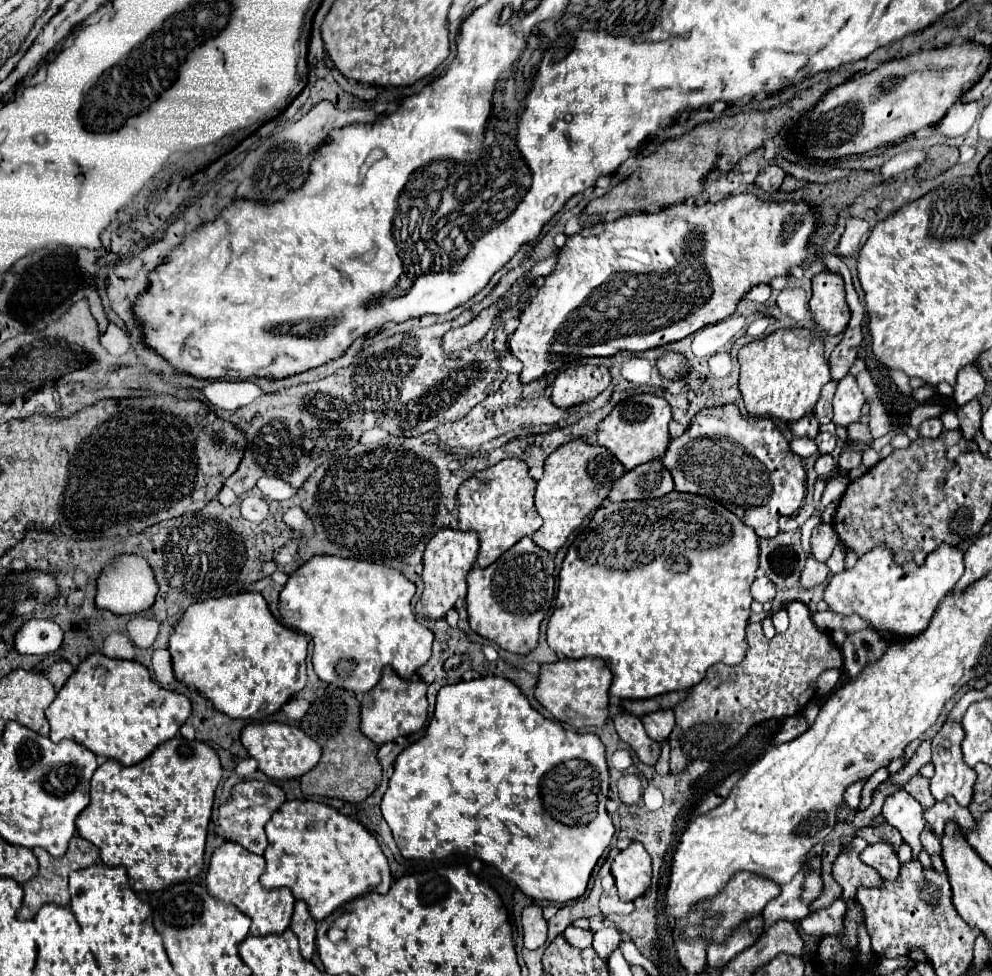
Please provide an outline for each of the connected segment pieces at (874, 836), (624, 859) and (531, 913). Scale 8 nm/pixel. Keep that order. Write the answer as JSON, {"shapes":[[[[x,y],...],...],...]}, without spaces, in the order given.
{"shapes":[[[[888,823],[876,825],[876,827],[868,827],[856,833],[858,837],[864,837],[868,843],[890,843],[894,849],[898,849],[902,845],[902,837],[900,831]]],[[[632,841],[612,861],[612,875],[622,901],[634,901],[650,887],[652,861],[640,841]]],[[[530,905],[522,911],[522,929],[524,929],[524,947],[538,949],[546,941],[546,921],[538,905]]]]}

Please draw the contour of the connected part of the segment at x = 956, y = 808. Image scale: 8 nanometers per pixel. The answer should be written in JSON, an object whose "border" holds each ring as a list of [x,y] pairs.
{"border":[[[946,797],[942,801],[936,801],[932,807],[928,807],[924,813],[924,821],[926,821],[926,825],[932,827],[932,831],[938,839],[942,837],[944,825],[948,821],[954,821],[964,831],[970,831],[976,825],[976,819],[970,815],[970,811],[962,805],[956,805],[954,797]]]}

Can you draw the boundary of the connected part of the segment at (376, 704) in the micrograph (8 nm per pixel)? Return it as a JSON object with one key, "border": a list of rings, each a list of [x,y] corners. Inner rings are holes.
{"border":[[[384,667],[380,683],[364,695],[360,707],[360,731],[376,745],[384,745],[388,741],[394,741],[396,737],[420,731],[426,723],[426,715],[428,715],[428,701],[424,681],[402,679],[394,673],[394,669]]]}

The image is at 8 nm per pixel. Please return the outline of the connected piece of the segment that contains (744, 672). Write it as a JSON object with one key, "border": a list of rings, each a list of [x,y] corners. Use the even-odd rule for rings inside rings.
{"border":[[[792,601],[788,605],[788,617],[790,617],[790,627],[784,633],[776,633],[776,637],[772,637],[772,639],[766,639],[762,633],[762,625],[758,621],[752,621],[746,629],[746,639],[750,645],[746,659],[734,667],[728,667],[724,663],[712,665],[706,671],[704,679],[688,691],[686,699],[674,707],[676,725],[668,737],[670,771],[680,773],[690,761],[712,759],[716,753],[722,753],[728,747],[736,745],[748,733],[750,727],[758,725],[764,719],[792,715],[796,711],[802,711],[804,705],[812,699],[812,695],[816,691],[816,679],[820,677],[820,673],[826,669],[842,667],[840,649],[834,645],[830,633],[826,633],[814,625],[814,621],[810,619],[810,609],[802,601]]]}

